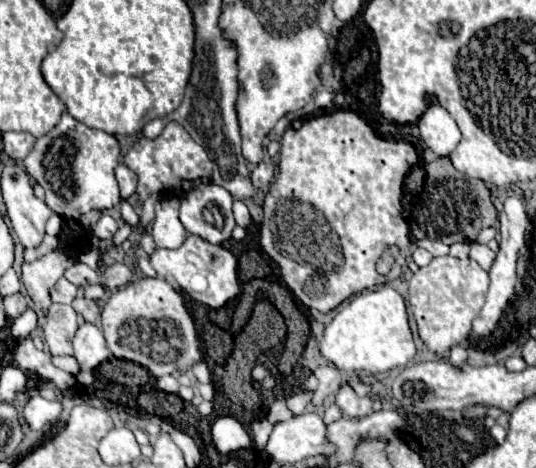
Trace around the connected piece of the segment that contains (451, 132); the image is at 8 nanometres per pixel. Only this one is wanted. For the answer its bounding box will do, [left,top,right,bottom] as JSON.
[419,104,461,156]

